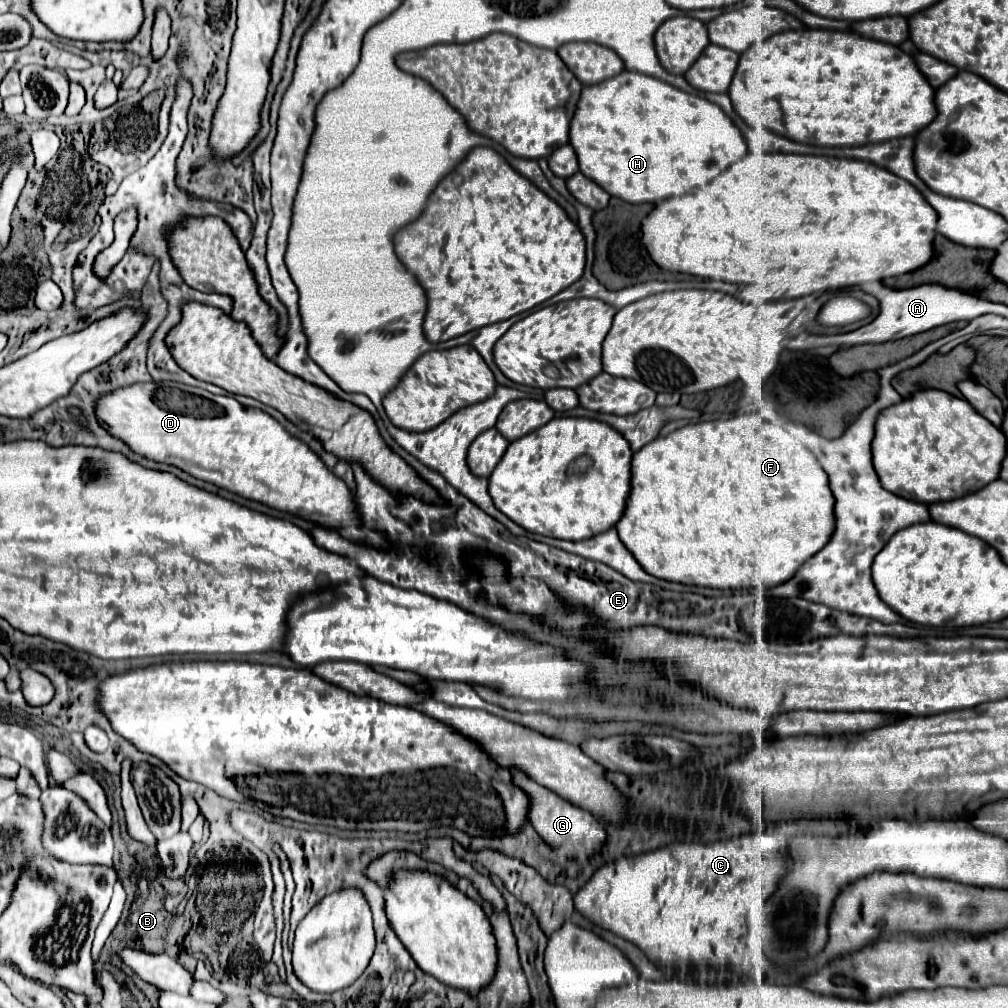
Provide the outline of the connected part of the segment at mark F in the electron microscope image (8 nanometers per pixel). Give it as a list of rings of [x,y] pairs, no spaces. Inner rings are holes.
[[[757,412],[733,416],[729,420],[713,420],[713,422],[699,422],[683,426],[667,436],[659,436],[653,442],[645,444],[641,450],[633,454],[631,460],[631,492],[627,496],[627,506],[621,520],[615,524],[619,540],[625,548],[635,556],[641,568],[669,582],[681,584],[695,584],[695,586],[709,586],[709,588],[773,588],[777,584],[787,582],[793,574],[807,562],[813,554],[817,554],[833,534],[833,504],[835,498],[829,490],[827,474],[817,462],[817,458],[805,450],[801,442],[797,442],[791,434],[783,428],[765,422]]]

